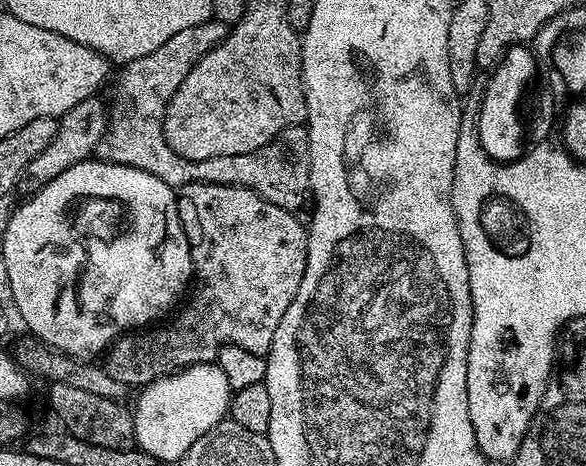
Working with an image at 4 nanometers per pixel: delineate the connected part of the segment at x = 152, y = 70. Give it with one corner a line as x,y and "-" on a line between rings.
218,20
193,24
193,28
185,28
177,32
177,36
165,40
165,44
149,52
149,56
135,58
120,69
123,71
119,79
118,74
114,79
115,103
110,103
107,130
99,141
98,161
141,168
157,176
157,180
165,180
165,184
173,188
186,186
189,182
248,186
265,200
277,204
277,208
285,208
285,212
296,216
306,215
312,205
313,195
311,157
307,131
303,126
285,128
269,144
257,148
257,152
245,152
241,156
213,156
200,162
177,156
177,152
173,152
165,140
163,117
169,100
173,100
173,92
181,88
181,80
189,76
192,68
214,46
221,44
221,40
225,40
228,29
224,22

